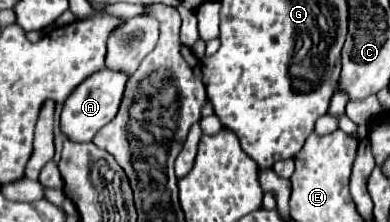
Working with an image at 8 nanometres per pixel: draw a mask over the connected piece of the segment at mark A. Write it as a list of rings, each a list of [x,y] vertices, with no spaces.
[[[105,68],[103,72],[95,72],[95,76],[89,76],[71,92],[71,96],[65,100],[63,112],[61,112],[61,130],[63,134],[73,142],[91,142],[93,136],[117,114],[117,108],[121,104],[121,96],[125,90],[127,74],[119,70]]]

